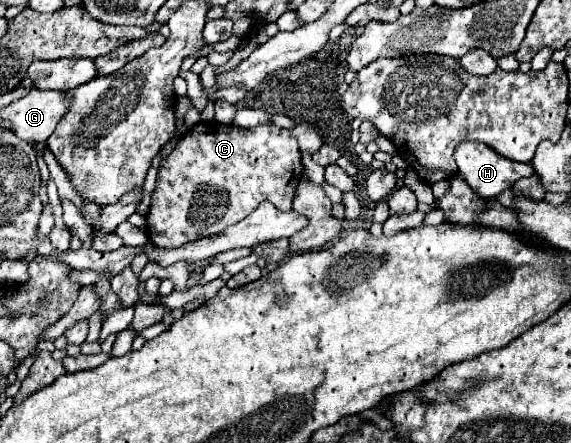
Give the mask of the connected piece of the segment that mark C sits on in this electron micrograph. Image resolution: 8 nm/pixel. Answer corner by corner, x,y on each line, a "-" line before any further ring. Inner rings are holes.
217,121
197,123
161,161
147,213
149,239
157,247
181,247
241,221
263,201
271,201
279,211
289,211
301,177
301,151
289,129
275,125
241,129

